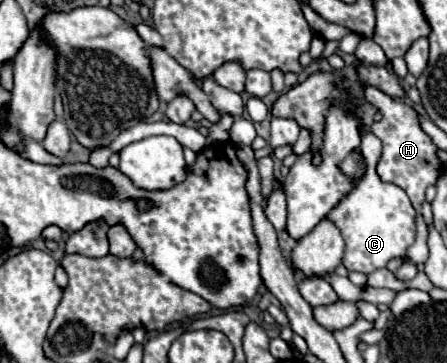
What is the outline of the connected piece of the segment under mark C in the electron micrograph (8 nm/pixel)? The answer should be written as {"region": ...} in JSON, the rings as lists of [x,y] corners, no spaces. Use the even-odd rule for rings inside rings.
{"region":[[[373,133],[363,135],[361,153],[367,161],[367,171],[363,179],[337,207],[329,211],[327,219],[335,223],[343,235],[343,265],[347,267],[347,271],[359,271],[369,275],[381,267],[387,267],[391,259],[407,255],[407,249],[415,241],[415,209],[401,187],[389,185],[381,181],[381,177],[377,177],[375,165],[381,157],[381,141]]]}

